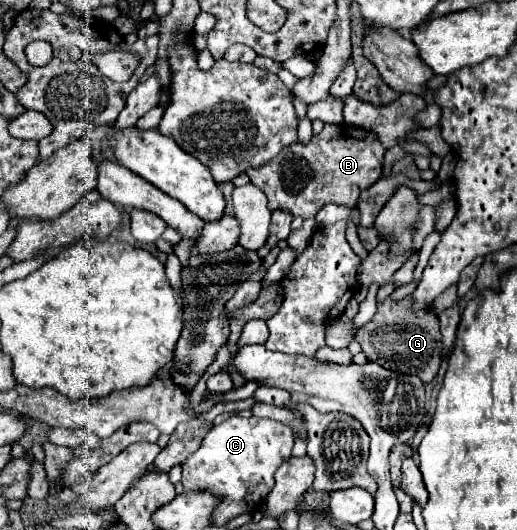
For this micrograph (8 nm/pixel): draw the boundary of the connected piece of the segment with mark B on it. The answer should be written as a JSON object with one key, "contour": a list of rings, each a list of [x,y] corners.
{"contour":[[[326,124],[320,134],[314,134],[308,144],[292,144],[260,168],[252,168],[248,178],[268,196],[268,208],[286,208],[294,216],[314,218],[326,204],[342,204],[354,208],[360,192],[382,176],[384,146],[376,132],[354,128],[348,124]]]}

